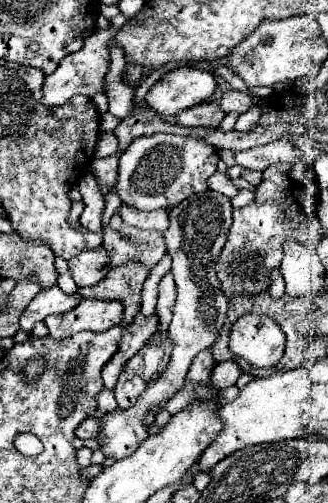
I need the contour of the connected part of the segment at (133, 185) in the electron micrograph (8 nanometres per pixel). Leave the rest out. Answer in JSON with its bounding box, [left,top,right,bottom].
[117,133,219,211]

